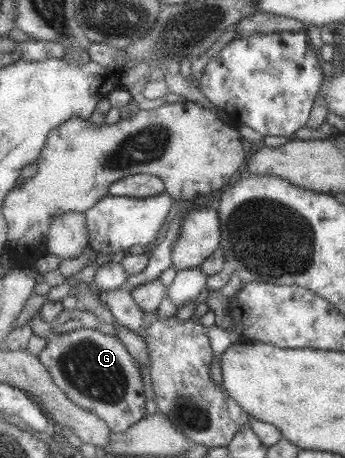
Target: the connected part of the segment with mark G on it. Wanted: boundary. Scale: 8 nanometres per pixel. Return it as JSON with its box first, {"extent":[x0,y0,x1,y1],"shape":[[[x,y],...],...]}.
{"extent":[38,327,145,433],"shape":[[[82,327],[69,333],[53,333],[38,354],[55,383],[83,409],[103,418],[112,432],[121,433],[139,422],[145,411],[139,361],[129,348],[113,335]]]}

